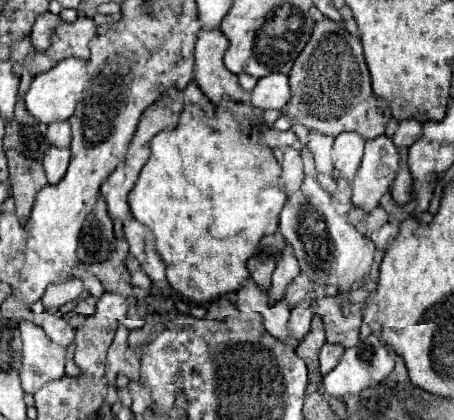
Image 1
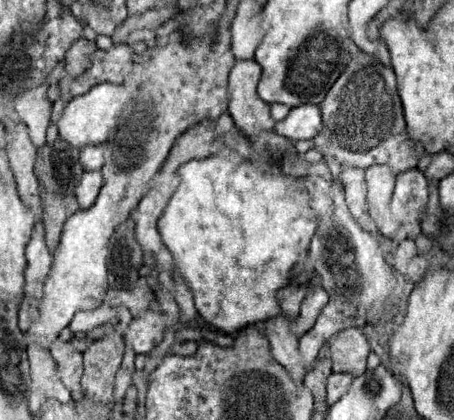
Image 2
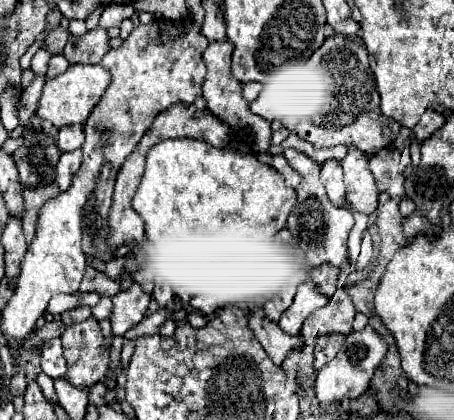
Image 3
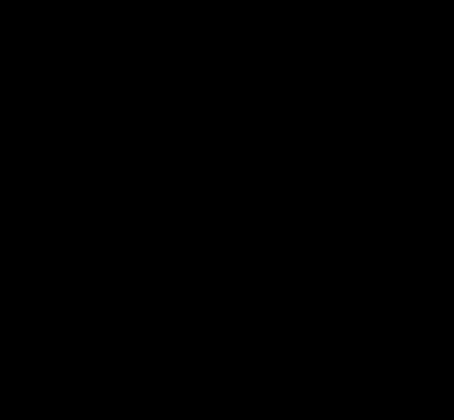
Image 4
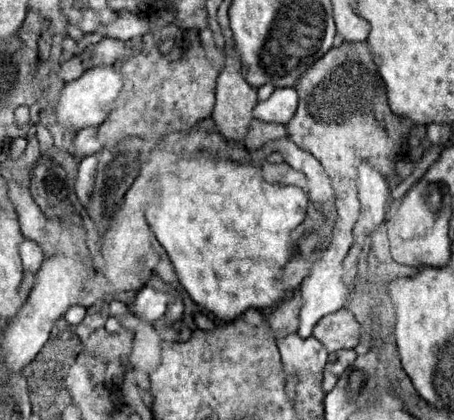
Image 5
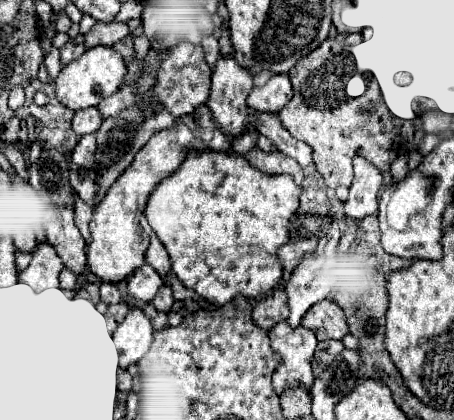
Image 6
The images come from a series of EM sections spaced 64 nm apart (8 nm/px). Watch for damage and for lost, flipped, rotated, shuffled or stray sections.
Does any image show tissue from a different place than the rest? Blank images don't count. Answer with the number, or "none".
none

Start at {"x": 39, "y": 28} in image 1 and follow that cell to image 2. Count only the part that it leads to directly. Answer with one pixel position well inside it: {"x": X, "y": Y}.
{"x": 78, "y": 60}

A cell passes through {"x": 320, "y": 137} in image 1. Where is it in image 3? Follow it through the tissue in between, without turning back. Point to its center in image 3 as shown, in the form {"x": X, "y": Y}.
{"x": 331, "y": 172}

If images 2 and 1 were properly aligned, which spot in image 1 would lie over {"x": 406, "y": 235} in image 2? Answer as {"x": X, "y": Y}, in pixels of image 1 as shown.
{"x": 376, "y": 202}

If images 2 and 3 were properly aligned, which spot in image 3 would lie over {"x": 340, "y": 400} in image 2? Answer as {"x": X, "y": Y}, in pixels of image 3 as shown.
{"x": 328, "y": 362}

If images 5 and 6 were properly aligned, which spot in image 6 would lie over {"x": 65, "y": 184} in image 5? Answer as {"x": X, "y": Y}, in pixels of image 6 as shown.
{"x": 58, "y": 166}

